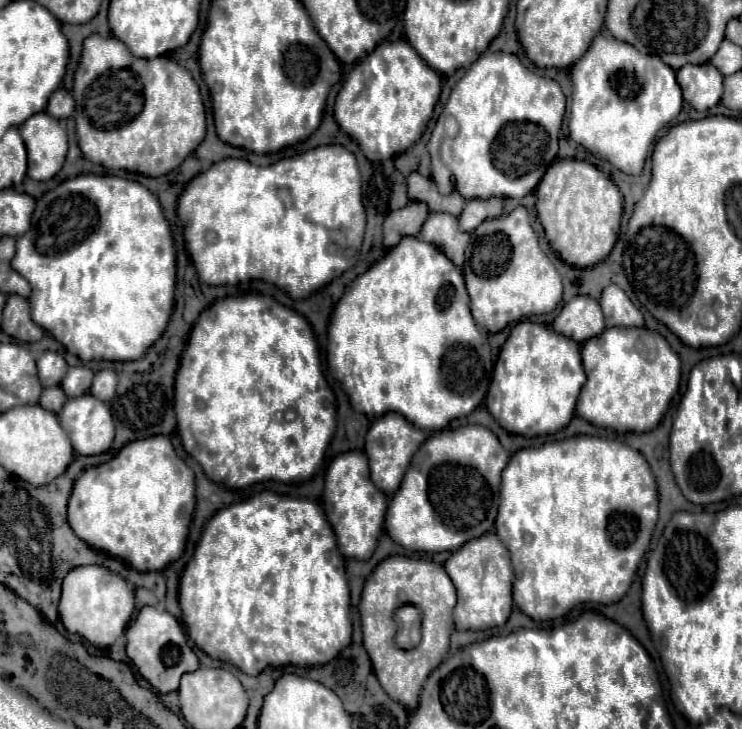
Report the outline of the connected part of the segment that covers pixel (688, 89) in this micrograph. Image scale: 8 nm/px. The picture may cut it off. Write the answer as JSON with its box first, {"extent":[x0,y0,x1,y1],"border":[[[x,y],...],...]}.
{"extent":[677,63,723,111],"border":[[[711,63],[681,67],[677,71],[677,83],[683,89],[683,99],[697,111],[715,107],[723,93],[723,75]]]}

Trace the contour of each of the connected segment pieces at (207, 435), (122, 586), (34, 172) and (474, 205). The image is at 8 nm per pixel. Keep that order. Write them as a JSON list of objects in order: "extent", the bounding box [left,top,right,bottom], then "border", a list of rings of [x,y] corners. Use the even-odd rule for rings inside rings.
[{"extent":[175,293,335,489],"border":[[[261,293],[215,301],[199,315],[183,351],[175,379],[175,417],[183,449],[215,483],[245,489],[261,481],[313,477],[335,431],[335,397],[323,383],[309,321]]]},{"extent":[59,565,135,647],"border":[[[103,565],[75,567],[63,579],[59,615],[69,633],[77,633],[95,647],[113,645],[125,631],[135,609],[135,587]]]},{"extent":[19,111,67,181],"border":[[[41,111],[23,123],[19,133],[29,157],[27,175],[35,181],[51,179],[63,167],[67,155],[67,133],[61,127],[61,121],[51,119],[51,115]]]},{"extent":[459,199,503,233],"border":[[[471,199],[459,215],[459,229],[473,233],[485,219],[495,219],[503,213],[503,199]]]}]

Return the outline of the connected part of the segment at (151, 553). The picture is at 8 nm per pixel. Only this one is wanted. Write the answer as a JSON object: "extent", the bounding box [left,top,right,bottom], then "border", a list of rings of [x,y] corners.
{"extent":[67,435,195,571],"border":[[[153,435],[147,439],[127,443],[111,461],[89,467],[75,481],[67,503],[67,519],[71,529],[89,547],[105,551],[127,561],[137,571],[163,571],[167,563],[183,555],[189,523],[195,509],[195,477],[193,471],[177,457],[167,435]]]}

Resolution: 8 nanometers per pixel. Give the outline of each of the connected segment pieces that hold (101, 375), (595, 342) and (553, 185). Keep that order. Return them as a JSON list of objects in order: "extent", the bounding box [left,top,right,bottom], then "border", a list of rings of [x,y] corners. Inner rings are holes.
[{"extent":[91,369,117,401],"border":[[[103,369],[95,375],[91,385],[91,395],[95,395],[101,401],[111,401],[117,387],[117,375],[113,369]]]},{"extent":[577,327,681,433],"border":[[[609,327],[581,347],[587,383],[577,401],[577,415],[597,427],[645,433],[657,427],[679,389],[681,361],[665,337],[647,327]]]},{"extent":[537,159,623,267],"border":[[[559,159],[543,175],[537,191],[537,215],[549,245],[573,267],[591,267],[603,261],[615,241],[623,213],[623,197],[617,185],[587,161]]]}]

